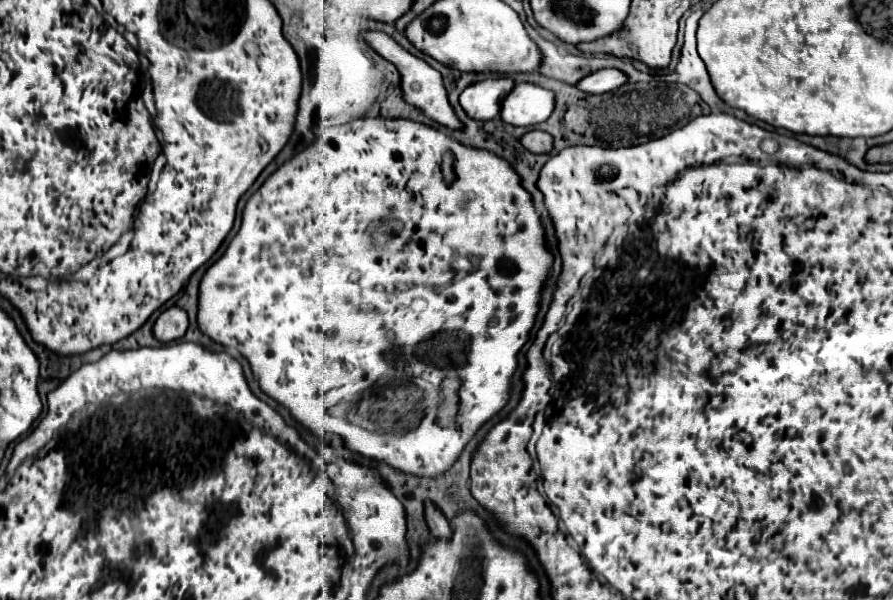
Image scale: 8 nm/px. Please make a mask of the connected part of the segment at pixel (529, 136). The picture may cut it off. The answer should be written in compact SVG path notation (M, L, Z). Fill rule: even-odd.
M529 131L519 141L531 153L549 153L553 147L553 137L545 131Z

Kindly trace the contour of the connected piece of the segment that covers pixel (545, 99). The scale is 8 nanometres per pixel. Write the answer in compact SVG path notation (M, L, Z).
M517 83L501 107L501 121L517 127L539 125L553 113L555 99L549 89L535 83Z

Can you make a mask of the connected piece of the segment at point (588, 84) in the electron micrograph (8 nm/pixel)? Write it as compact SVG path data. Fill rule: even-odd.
M603 69L603 71L595 71L591 75L587 75L583 81L579 81L577 89L583 89L583 93L591 93L591 95L601 95L607 93L611 89L621 87L627 81L627 75L619 69Z

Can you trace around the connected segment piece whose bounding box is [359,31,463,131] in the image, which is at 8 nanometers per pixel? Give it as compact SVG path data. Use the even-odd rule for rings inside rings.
M363 31L363 33L359 33L359 37L361 37L371 49L375 49L383 59L391 61L391 63L399 69L399 73L401 73L403 99L405 99L409 105L417 107L425 117L429 117L431 121L435 121L435 123L439 123L439 125L445 125L445 127L449 127L449 129L453 129L453 131L461 131L461 129L463 129L463 123L461 123L461 121L457 119L457 115L453 113L453 107L451 107L451 103L449 103L449 99L447 99L447 91L445 91L445 87L443 87L443 77L441 77L441 73L439 73L437 69L433 69L431 65L427 65L423 59L413 57L411 53L407 53L407 51L405 51L403 47L399 47L389 35L385 35L385 33L381 33L381 31Z

